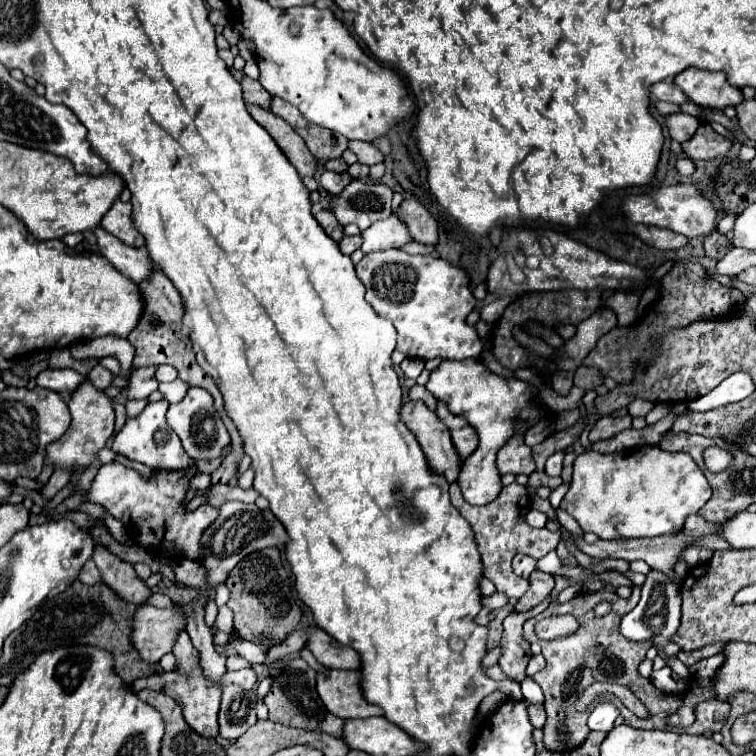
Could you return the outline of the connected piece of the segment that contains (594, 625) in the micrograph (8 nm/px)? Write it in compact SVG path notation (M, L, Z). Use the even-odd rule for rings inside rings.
M633 587L633 595L629 599L621 599L621 597L617 597L615 593L609 593L609 591L579 593L567 603L551 603L543 613L539 613L537 617L533 617L525 623L525 633L523 633L525 639L533 641L533 643L539 643L543 647L543 657L547 661L547 667L533 675L533 681L545 693L543 707L545 707L545 713L547 713L547 723L543 727L543 733L545 733L543 741L545 741L547 749L569 751L571 747L579 747L579 743L583 743L587 739L587 735L589 735L589 727L587 727L589 711L585 711L585 713L575 711L575 701L583 693L583 689L589 687L595 681L621 683L621 685L629 687L645 703L645 707L651 711L649 719L637 719L637 717L627 717L625 715L627 725L637 727L637 729L671 729L669 723L667 723L667 717L673 715L679 709L679 705L683 705L681 699L677 699L673 695L667 697L649 679L643 679L637 673L639 663L645 659L645 653L653 643L651 641L639 641L639 643L629 641L619 631L621 617L637 605L639 593L641 593L639 587ZM601 601L611 603L611 611L605 617L597 617L595 611L593 611L595 605L601 603ZM565 613L575 615L577 621L579 621L579 629L573 635L557 637L557 639L551 639L551 641L537 639L537 635L535 635L535 623L537 621L541 621L545 617L551 617L551 615L565 615Z

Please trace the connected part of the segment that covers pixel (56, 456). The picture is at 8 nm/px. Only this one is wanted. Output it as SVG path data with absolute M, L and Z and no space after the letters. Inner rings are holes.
M85 379L75 389L75 393L71 395L69 411L71 411L71 417L73 417L71 427L65 431L65 435L61 435L57 441L53 441L47 447L45 463L53 463L55 467L77 467L77 471L71 479L71 483L75 483L79 473L95 461L97 451L103 445L107 445L107 439L113 435L113 431L115 431L115 409L113 409L113 403L111 403L109 395L105 391L93 387L93 383L89 379Z

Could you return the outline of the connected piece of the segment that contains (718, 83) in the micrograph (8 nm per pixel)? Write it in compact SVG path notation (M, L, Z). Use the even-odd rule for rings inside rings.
M685 69L675 77L675 85L693 103L707 109L725 109L743 101L741 89L727 83L725 73L707 73L701 69Z

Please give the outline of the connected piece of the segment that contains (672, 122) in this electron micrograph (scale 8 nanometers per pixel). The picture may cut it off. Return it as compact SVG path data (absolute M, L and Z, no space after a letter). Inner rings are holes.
M673 113L673 115L665 117L665 125L669 129L671 139L675 139L679 143L685 143L687 139L691 139L695 135L699 123L701 121L697 117L691 117L687 113Z

